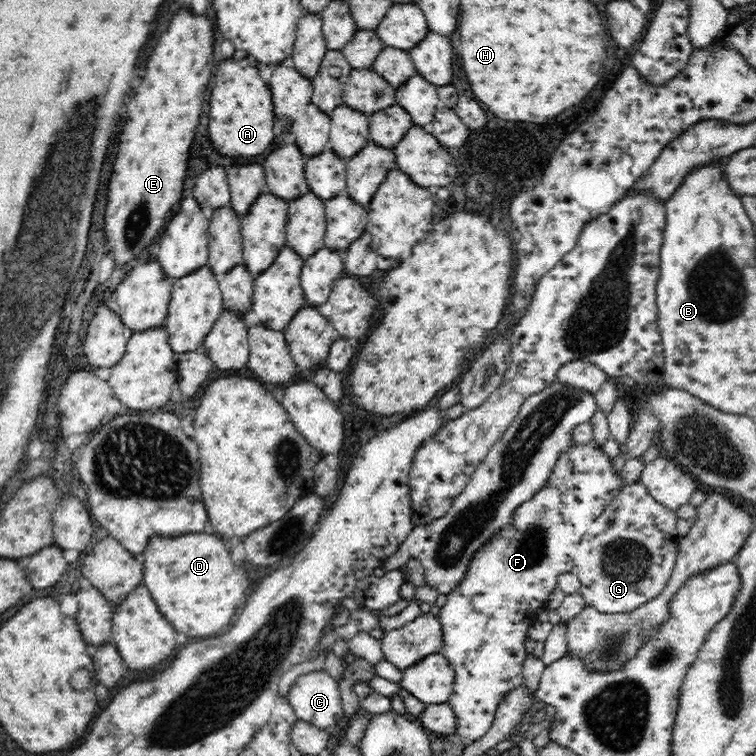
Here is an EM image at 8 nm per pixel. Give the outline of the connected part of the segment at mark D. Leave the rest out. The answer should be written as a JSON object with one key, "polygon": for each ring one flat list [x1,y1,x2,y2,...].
{"polygon":[[188,533,174,538,155,534,148,539,148,544,142,554,144,554,144,558,140,557,140,560,143,564,143,581,156,601,158,609,166,618,170,618,174,628,178,628,190,636,216,634,224,624,228,624,232,620,236,608,245,603,244,598,248,592,248,584,250,584,248,576,246,576,246,568,232,562,226,544,216,534]]}

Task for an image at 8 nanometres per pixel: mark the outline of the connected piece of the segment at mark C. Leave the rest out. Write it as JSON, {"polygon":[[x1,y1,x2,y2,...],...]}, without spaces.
{"polygon":[[325,671,298,676,287,700,300,720,321,729,331,727,344,716,344,702,337,680]]}

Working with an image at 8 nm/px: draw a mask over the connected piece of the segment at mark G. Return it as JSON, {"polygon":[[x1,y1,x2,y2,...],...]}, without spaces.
{"polygon":[[640,481,624,485,600,514,600,518,589,526,579,545,573,572,581,582,578,592,582,595,586,607,595,608,602,614,625,613,636,610,657,597,672,576,681,537,674,510,658,504]]}

